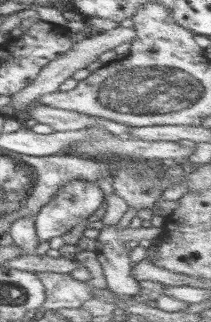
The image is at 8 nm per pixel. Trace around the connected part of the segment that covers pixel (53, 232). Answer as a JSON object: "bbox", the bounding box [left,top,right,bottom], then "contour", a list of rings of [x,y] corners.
{"bbox":[33,179,103,243],"contour":[[[77,179],[63,185],[33,218],[37,243],[62,236],[75,225],[84,224],[103,200],[96,183]]]}

